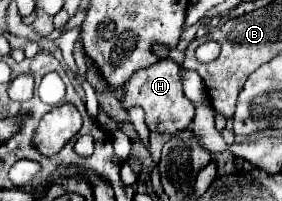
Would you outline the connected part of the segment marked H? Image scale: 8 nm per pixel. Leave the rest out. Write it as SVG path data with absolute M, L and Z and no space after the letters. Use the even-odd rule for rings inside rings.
M163 58L157 60L153 66L139 70L139 74L133 76L133 80L129 80L125 84L127 88L127 96L123 100L125 108L131 106L141 106L145 110L147 116L147 128L151 132L159 132L159 134L175 134L177 130L183 130L191 124L195 110L193 110L193 102L183 94L183 82L181 82L181 70L183 66L173 62L171 58Z

